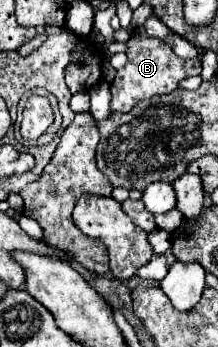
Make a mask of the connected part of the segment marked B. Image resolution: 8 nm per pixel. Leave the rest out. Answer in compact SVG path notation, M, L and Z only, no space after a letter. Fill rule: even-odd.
M145 27L133 29L131 39L127 45L127 63L121 67L111 83L111 111L117 113L129 113L139 101L151 99L153 95L167 95L173 93L181 79L199 75L201 73L201 59L179 59L167 43L163 43L157 37L151 37L145 33Z

